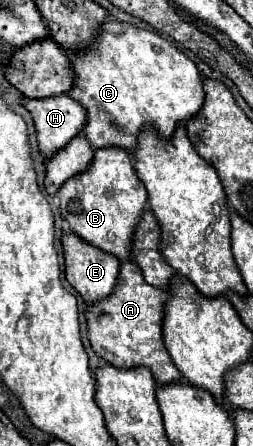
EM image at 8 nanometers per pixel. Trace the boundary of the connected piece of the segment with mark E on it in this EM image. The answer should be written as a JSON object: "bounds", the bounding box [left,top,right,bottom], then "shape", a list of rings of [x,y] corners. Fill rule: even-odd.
{"bounds":[63,232,119,306],"shape":[[[73,232],[63,234],[63,254],[65,254],[65,278],[81,294],[87,306],[97,304],[99,300],[105,300],[113,292],[119,276],[119,260],[115,256],[83,242]]]}

